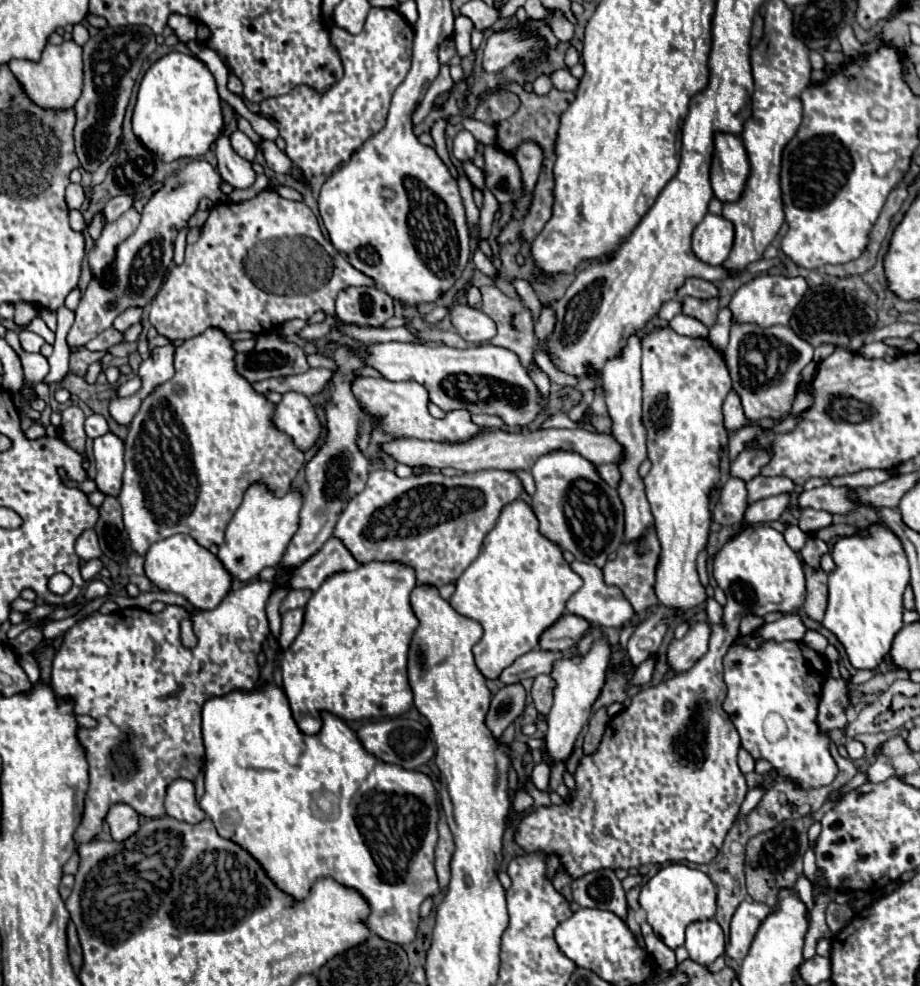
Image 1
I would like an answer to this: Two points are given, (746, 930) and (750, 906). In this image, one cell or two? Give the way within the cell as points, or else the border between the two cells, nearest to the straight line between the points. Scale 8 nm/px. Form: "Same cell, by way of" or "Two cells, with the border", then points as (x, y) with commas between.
Same cell, by way of (744, 911)

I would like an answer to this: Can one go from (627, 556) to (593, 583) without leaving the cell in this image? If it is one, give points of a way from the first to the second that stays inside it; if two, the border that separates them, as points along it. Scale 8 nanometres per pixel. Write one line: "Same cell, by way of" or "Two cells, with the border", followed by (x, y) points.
Two cells, with the border (602, 568), (604, 583), (618, 587), (624, 594), (624, 597), (630, 602), (637, 616)

